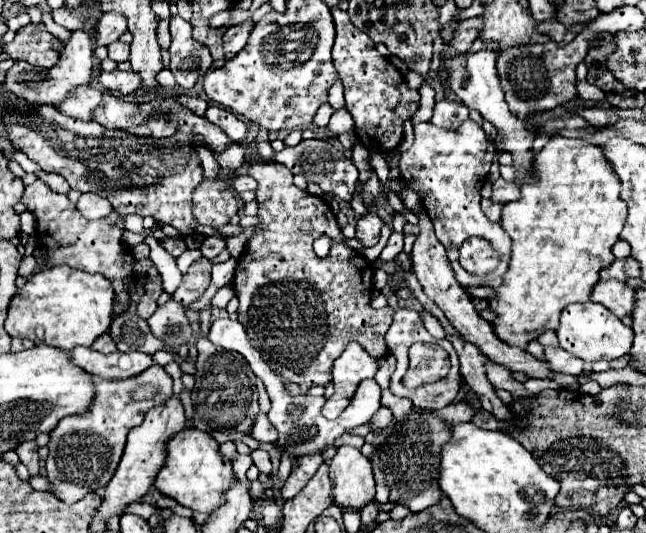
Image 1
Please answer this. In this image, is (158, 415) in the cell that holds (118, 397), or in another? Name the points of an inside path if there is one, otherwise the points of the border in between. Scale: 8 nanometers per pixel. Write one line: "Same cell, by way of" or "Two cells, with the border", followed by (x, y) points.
Two cells, with the border (110, 481), (117, 471), (119, 462), (122, 460), (129, 432), (143, 423), (146, 413), (153, 406), (163, 404), (171, 396), (174, 396)

